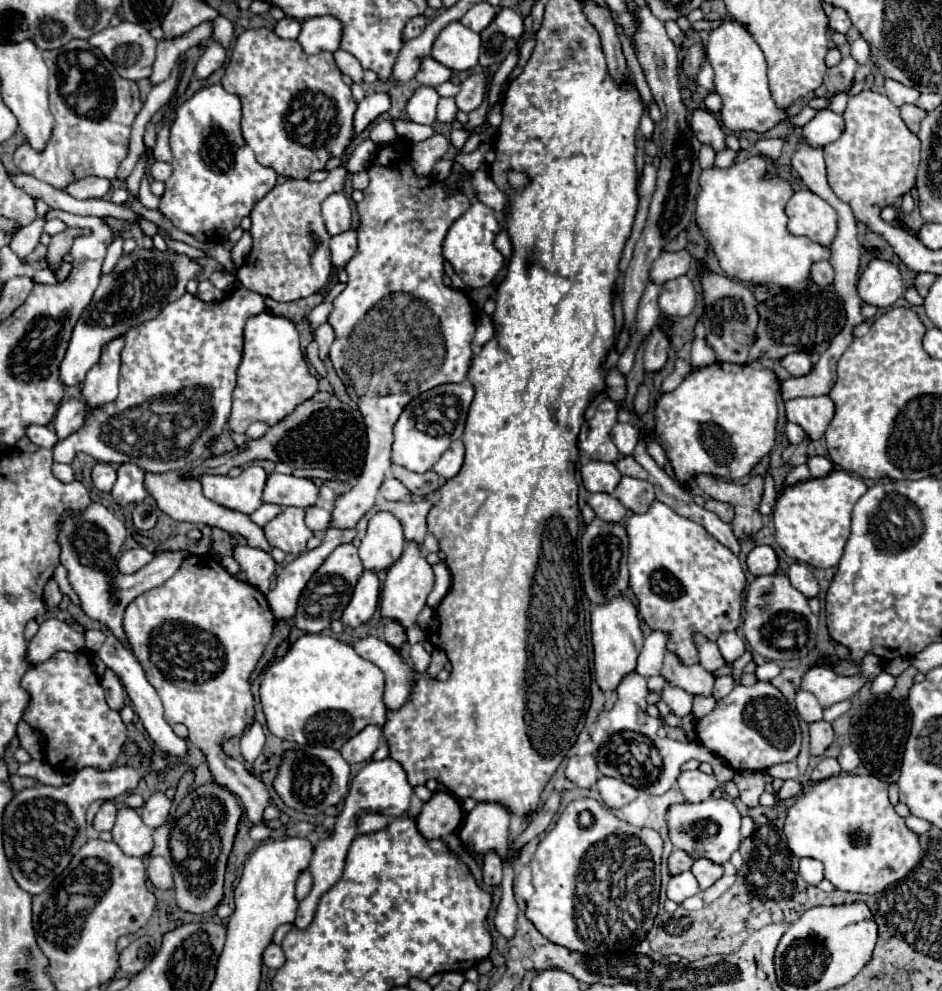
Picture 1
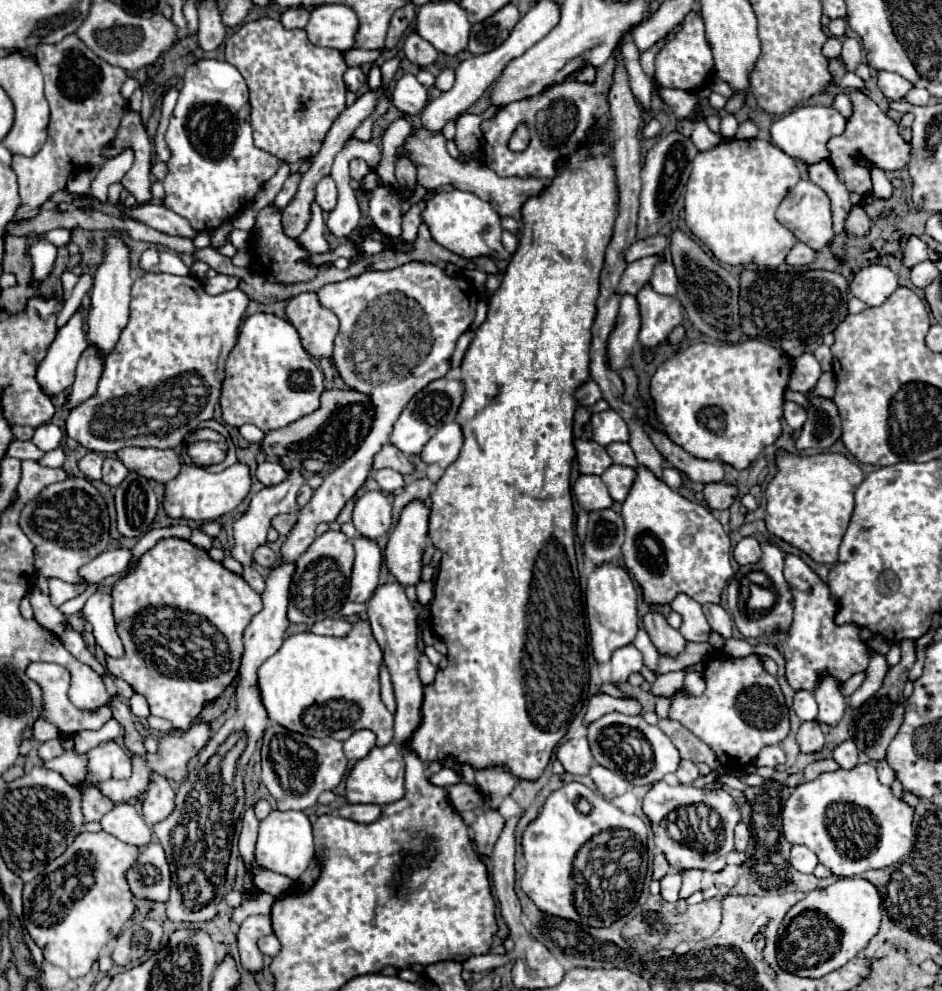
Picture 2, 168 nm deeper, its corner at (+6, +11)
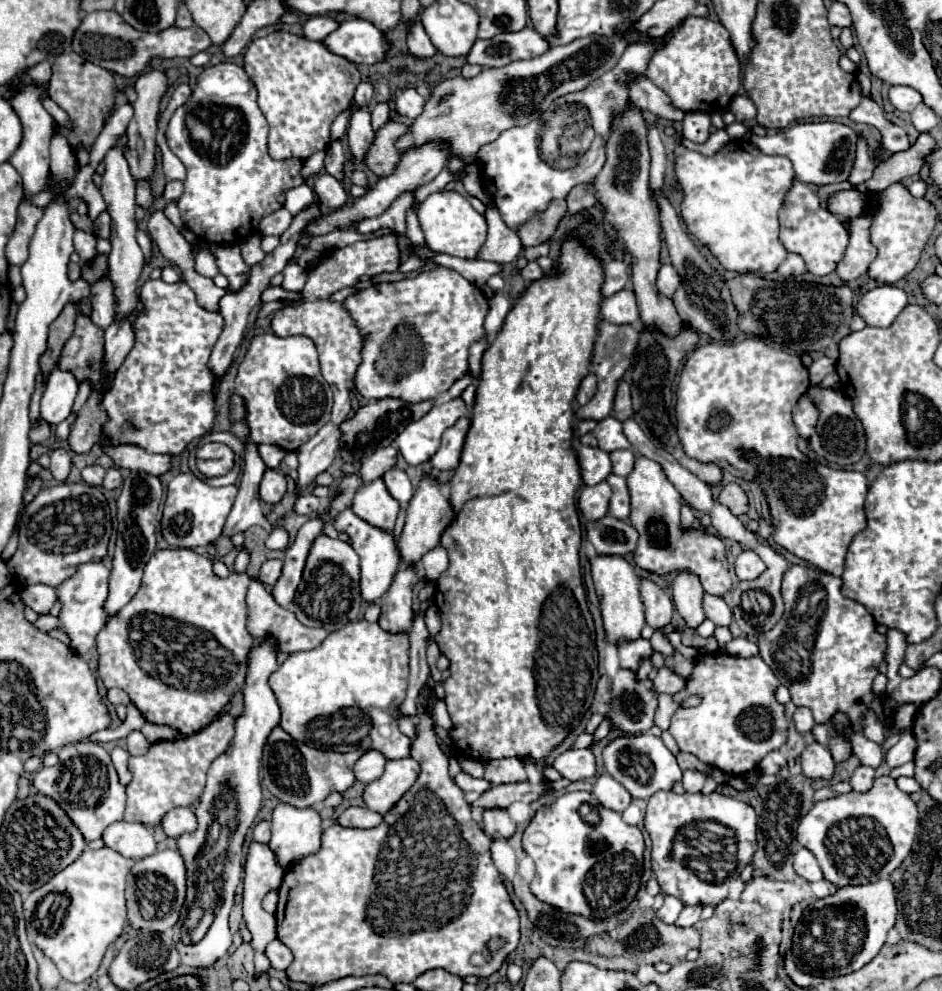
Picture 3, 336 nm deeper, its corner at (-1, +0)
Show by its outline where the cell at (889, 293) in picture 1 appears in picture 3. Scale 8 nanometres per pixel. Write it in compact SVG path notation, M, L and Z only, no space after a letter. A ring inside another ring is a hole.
M882 284L876 286L874 290L866 292L858 304L856 304L856 314L860 318L864 318L864 322L868 326L876 326L876 328L886 328L890 326L896 316L908 306L906 302L906 292L890 286L890 284Z

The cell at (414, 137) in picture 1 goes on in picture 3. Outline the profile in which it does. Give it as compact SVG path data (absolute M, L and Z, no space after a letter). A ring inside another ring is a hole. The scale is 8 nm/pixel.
M408 210L408 230L406 230L406 236L410 238L412 244L418 244L418 246L424 246L424 248L426 248L426 244L424 244L424 234L422 234L422 230L420 230L420 226L418 226L418 220L416 220L414 210Z

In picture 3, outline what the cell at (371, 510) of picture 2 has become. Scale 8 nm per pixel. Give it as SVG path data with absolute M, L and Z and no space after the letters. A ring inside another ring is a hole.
M376 478L370 484L364 484L352 502L352 510L372 526L392 530L398 516L400 504L390 496L382 478Z

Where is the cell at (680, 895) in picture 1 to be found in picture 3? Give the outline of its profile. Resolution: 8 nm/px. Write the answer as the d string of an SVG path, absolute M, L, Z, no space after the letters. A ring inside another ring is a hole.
M664 896L664 904L660 910L656 910L656 916L664 922L664 924L674 924L678 914L682 910L682 902L674 896Z

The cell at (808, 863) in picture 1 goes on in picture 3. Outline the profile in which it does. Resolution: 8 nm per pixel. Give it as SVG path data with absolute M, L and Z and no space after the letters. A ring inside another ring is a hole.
M800 848L796 854L794 854L794 870L798 876L802 876L804 880L808 882L816 882L816 880L822 880L822 870L814 858L814 854L808 850L808 848Z

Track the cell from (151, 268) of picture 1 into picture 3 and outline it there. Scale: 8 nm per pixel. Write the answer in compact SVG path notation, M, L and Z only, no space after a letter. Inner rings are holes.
M54 370L46 382L46 390L40 402L40 416L44 422L56 426L72 412L74 398L78 394L78 382L72 372Z

